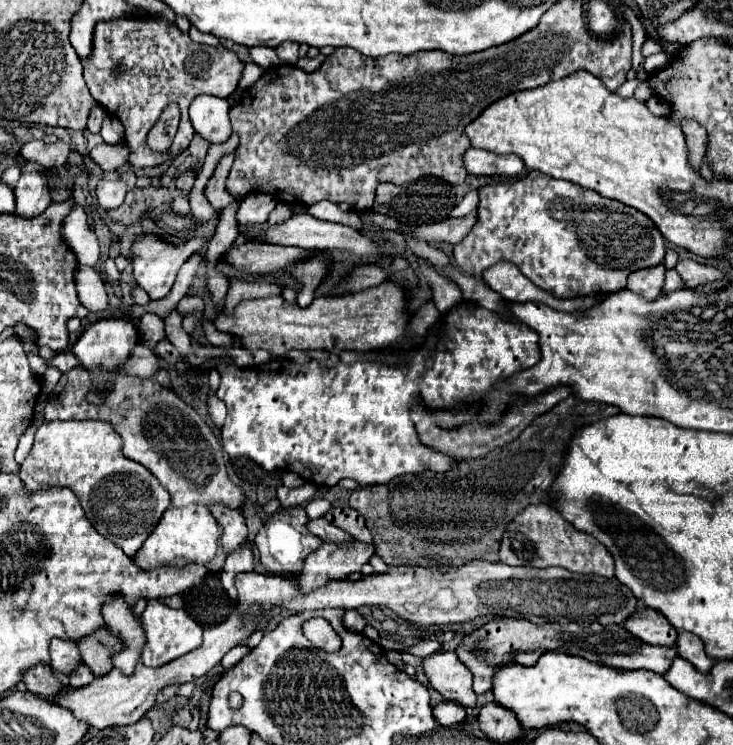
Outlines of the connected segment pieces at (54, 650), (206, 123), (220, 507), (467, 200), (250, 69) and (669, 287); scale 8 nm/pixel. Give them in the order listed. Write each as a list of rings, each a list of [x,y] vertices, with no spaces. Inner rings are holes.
[[[54,638],[50,644],[50,656],[52,656],[50,668],[60,674],[70,676],[70,672],[74,672],[74,668],[78,668],[78,664],[82,664],[82,656],[74,642]]]
[[[196,96],[190,104],[190,122],[194,126],[194,132],[200,134],[204,140],[212,142],[212,133],[215,129],[219,128],[218,122],[210,121],[210,111],[216,111],[216,108],[222,108],[224,113],[230,110],[230,102],[224,98],[216,98],[216,96]]]
[[[214,504],[210,508],[210,512],[214,514],[214,518],[218,520],[218,524],[222,526],[222,538],[220,544],[224,548],[226,554],[238,552],[248,538],[248,528],[244,524],[244,516],[238,510],[230,510],[224,504]]]
[[[471,190],[463,200],[452,208],[450,216],[456,218],[456,216],[465,216],[469,214],[472,210],[475,210],[479,203],[479,194],[478,190]]]
[[[248,62],[244,66],[244,72],[242,72],[242,78],[240,78],[240,88],[250,88],[262,74],[262,68],[254,62]]]
[[[668,270],[666,272],[666,284],[664,284],[664,294],[666,292],[674,292],[676,288],[684,288],[684,282],[682,282],[682,278],[680,278],[680,274],[676,272],[676,270]]]

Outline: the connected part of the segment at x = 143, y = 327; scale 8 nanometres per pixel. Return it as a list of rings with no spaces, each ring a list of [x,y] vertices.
[[[146,313],[140,317],[138,330],[141,344],[151,349],[165,338],[164,321],[153,313]]]

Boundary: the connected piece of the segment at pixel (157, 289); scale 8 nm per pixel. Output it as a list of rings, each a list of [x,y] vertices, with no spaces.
[[[154,234],[142,236],[142,238],[134,244],[134,256],[132,256],[134,278],[136,278],[138,286],[146,290],[146,294],[150,296],[150,300],[162,300],[162,298],[170,292],[170,288],[172,288],[172,284],[174,284],[174,280],[176,280],[176,274],[178,274],[178,270],[180,270],[180,266],[182,266],[198,248],[202,248],[202,246],[204,246],[204,238],[198,238],[198,236],[192,238],[192,240],[188,240],[188,242],[182,244],[182,246],[166,244],[164,240],[160,240],[160,238],[154,236]]]

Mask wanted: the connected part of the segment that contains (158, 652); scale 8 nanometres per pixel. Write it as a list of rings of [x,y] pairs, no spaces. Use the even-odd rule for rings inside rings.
[[[156,598],[148,600],[148,606],[146,606],[140,622],[142,622],[142,630],[146,634],[146,644],[142,648],[140,660],[146,666],[152,666],[152,668],[164,666],[164,664],[176,660],[178,656],[184,656],[184,654],[196,650],[202,644],[202,628],[186,612],[172,610]]]

